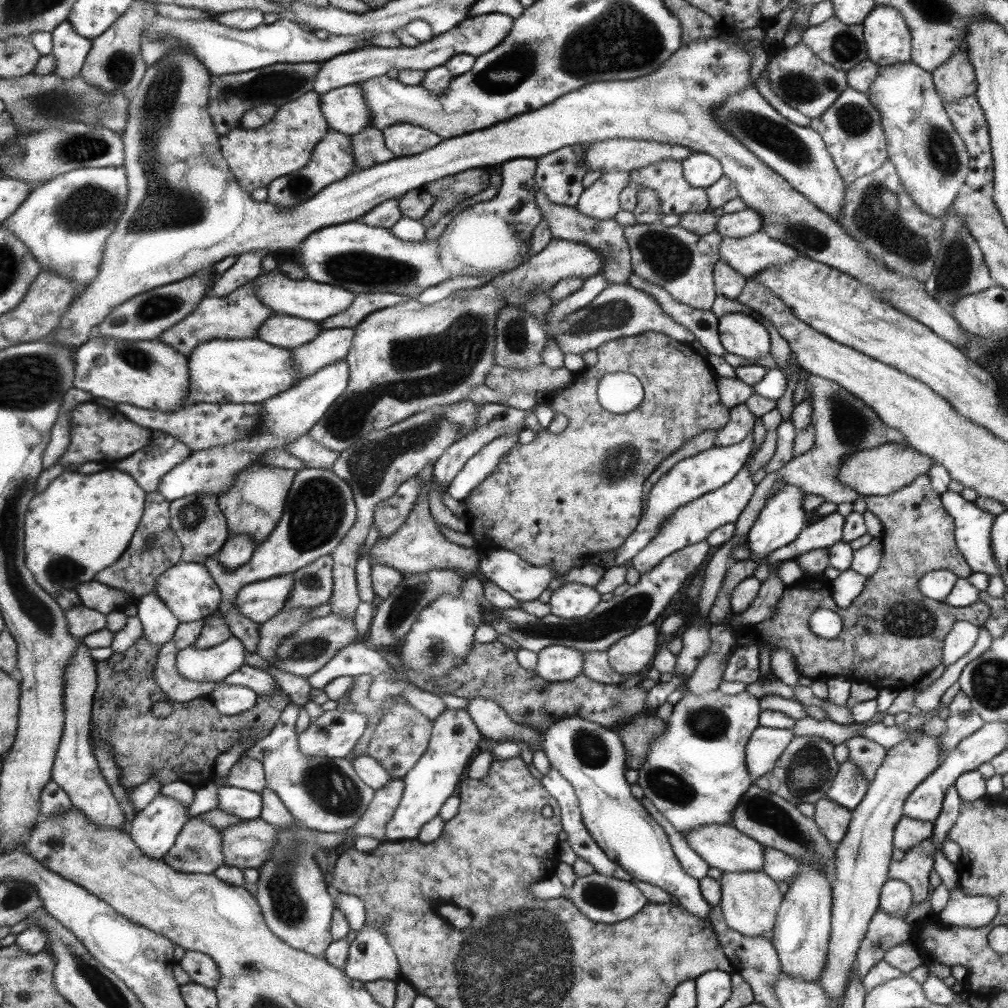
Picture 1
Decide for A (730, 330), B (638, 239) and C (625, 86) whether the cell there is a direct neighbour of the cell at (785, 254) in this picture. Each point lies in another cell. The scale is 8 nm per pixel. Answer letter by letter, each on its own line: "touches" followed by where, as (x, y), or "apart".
A: apart
B: touches (718, 247)
C: touches (780, 240)

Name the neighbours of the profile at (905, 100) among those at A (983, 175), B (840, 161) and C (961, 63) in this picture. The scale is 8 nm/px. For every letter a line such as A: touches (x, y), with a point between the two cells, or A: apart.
A: touches (955, 128)
B: touches (880, 123)
C: touches (935, 88)

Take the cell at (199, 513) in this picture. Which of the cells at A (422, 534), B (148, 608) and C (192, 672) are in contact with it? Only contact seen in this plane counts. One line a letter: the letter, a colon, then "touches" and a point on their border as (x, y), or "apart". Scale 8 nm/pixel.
A: apart
B: apart
C: apart

